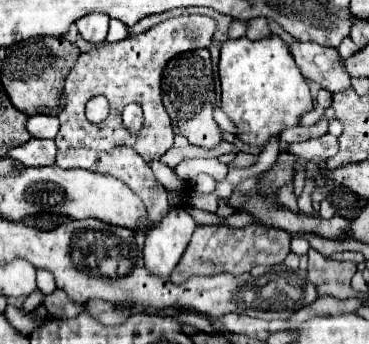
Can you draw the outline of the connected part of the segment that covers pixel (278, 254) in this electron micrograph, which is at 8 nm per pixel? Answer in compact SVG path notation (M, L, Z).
M199 225L191 237L187 251L181 257L181 263L175 267L171 277L173 283L181 285L193 275L217 275L231 273L235 277L249 273L255 265L279 265L291 251L291 233L267 225L247 225L241 229L225 225Z

